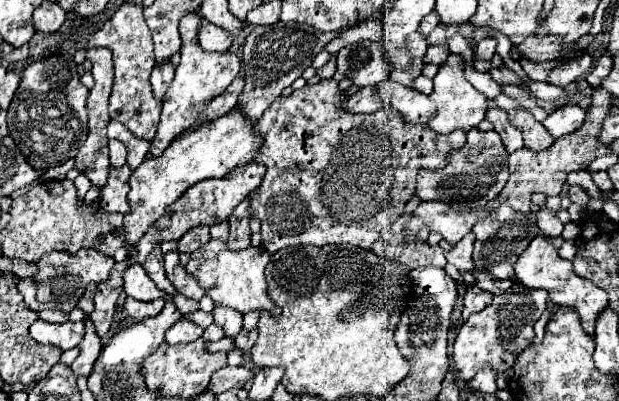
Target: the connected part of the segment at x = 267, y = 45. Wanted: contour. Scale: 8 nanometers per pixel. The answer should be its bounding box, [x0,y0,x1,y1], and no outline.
[239,22,339,122]

